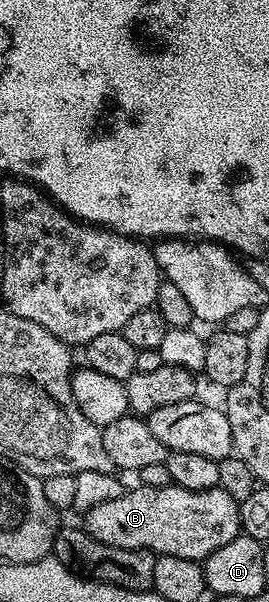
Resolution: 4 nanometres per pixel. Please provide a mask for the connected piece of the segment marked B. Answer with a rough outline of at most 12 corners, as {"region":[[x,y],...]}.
{"region":[[136,485],[82,519],[113,548],[199,562],[241,532],[220,485]]}

